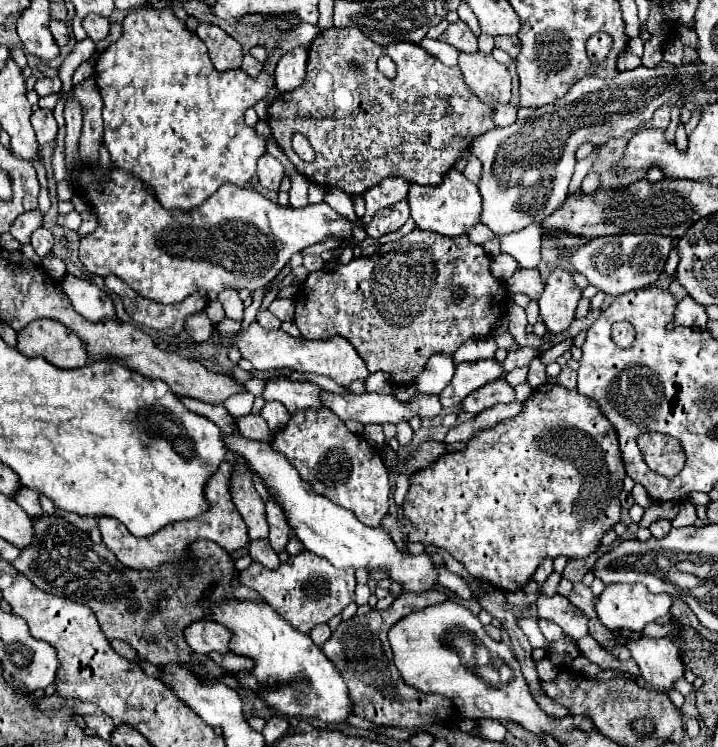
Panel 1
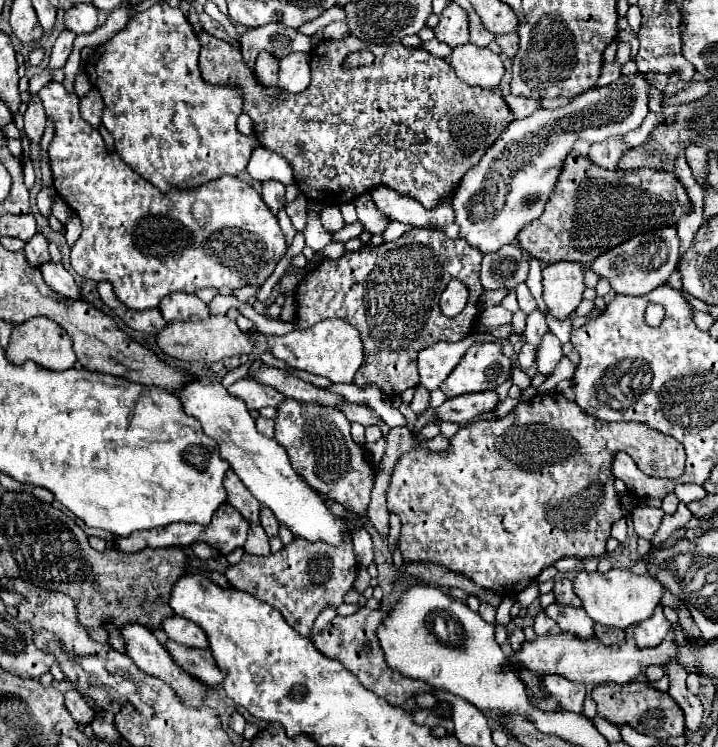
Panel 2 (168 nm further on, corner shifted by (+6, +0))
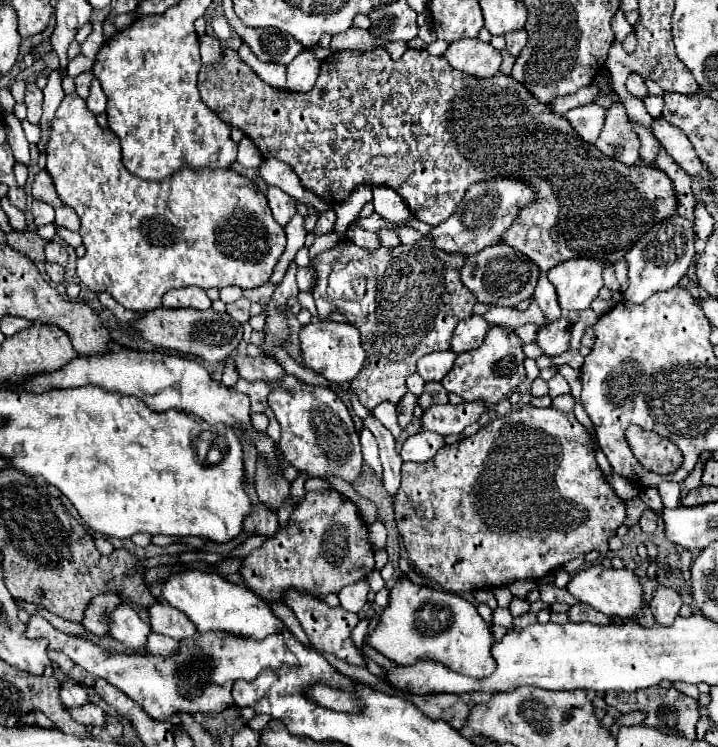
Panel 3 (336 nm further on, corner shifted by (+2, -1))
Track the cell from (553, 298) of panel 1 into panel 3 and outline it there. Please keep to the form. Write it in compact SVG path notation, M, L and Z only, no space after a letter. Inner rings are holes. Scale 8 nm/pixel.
M580 258L558 264L548 272L548 280L558 294L558 304L566 314L590 308L590 302L604 286L602 268L602 262Z

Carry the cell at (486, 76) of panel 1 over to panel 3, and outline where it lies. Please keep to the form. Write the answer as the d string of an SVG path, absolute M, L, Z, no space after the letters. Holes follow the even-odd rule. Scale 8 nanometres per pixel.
M458 40L448 46L448 52L444 54L452 68L476 76L476 78L492 78L500 72L502 54L494 50L490 44L484 44L480 40Z

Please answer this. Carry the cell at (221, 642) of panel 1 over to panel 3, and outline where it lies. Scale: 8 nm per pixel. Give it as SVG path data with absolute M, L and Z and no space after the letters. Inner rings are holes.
M156 602L150 606L150 626L154 632L166 634L170 638L192 638L196 634L196 626L186 618L186 614L174 610L166 602Z

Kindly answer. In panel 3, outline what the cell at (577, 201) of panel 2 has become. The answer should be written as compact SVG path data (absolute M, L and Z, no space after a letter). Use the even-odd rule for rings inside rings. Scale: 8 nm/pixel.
M384 46L360 52L360 50L342 50L336 52L330 62L324 62L322 72L318 76L318 82L314 86L314 90L298 94L298 92L290 92L290 90L276 90L272 86L268 86L266 82L262 82L254 70L250 70L250 66L246 62L240 60L238 52L232 48L222 48L222 60L216 64L208 64L200 68L198 74L198 90L200 96L204 100L204 104L208 108L212 108L214 112L218 112L220 118L224 118L224 122L228 122L230 126L238 126L244 130L244 134L248 138L252 138L252 142L258 146L258 150L262 152L264 158L278 158L286 164L290 164L294 168L294 172L298 174L302 186L310 192L314 192L318 198L322 198L328 204L338 204L344 202L346 198L350 198L352 190L360 184L368 184L368 186L390 186L394 188L402 200L406 200L410 212L426 222L426 224L440 224L446 218L450 218L454 214L454 210L458 208L464 192L468 190L470 184L476 182L484 182L490 178L498 178L506 172L510 172L512 176L520 176L526 178L536 190L538 190L538 202L534 206L528 206L526 210L522 210L522 214L518 214L518 218L514 220L514 226L510 226L510 232L506 232L506 238L502 240L504 244L510 244L512 248L516 248L518 252L522 252L524 256L528 256L534 264L538 264L538 268L542 272L548 272L552 266L572 260L572 258L594 258L600 260L604 264L614 264L620 258L624 258L626 250L630 250L630 246L634 246L634 242L638 242L638 238L642 238L654 224L670 218L676 214L678 208L678 198L672 186L672 180L656 166L646 166L646 164L632 164L632 166L624 166L618 160L606 158L594 144L582 142L582 138L578 138L574 134L574 130L570 128L570 124L566 122L564 116L554 116L550 114L550 108L542 102L536 102L536 98L532 94L528 94L528 90L520 84L514 82L514 78L504 76L502 72L496 74L494 78L486 78L486 80L478 80L474 76L466 76L458 70L454 70L448 60L444 56L432 56L426 50L412 50L408 48L404 52L404 56L400 60L392 60L388 50Z

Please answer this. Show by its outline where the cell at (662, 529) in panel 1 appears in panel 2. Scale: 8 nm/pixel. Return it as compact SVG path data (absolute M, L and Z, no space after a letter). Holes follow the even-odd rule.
M636 507L636 509L632 511L632 523L634 523L634 529L636 529L638 537L650 539L650 537L658 531L662 517L664 517L664 511L662 511L662 509Z

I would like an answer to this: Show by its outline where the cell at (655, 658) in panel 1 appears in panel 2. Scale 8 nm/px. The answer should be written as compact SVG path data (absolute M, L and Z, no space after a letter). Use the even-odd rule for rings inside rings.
M658 605L658 609L654 611L654 615L648 621L642 621L630 629L626 629L628 637L634 637L638 647L656 647L664 641L668 629L670 629L670 621L664 617L664 607Z

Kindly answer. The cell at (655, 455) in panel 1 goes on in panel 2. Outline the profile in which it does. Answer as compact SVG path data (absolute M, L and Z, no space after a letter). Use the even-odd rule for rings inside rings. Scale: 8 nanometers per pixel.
M548 393L548 395L536 395L530 401L522 401L516 405L506 417L502 419L480 419L474 423L468 423L460 427L460 431L450 439L448 449L434 453L424 447L410 449L404 453L392 471L390 477L390 487L388 487L388 511L396 513L402 521L402 533L400 533L400 553L406 563L438 563L454 573L460 573L468 579L472 579L476 585L490 589L498 593L500 597L516 597L522 589L532 583L532 579L538 577L538 573L544 567L554 565L562 557L582 557L582 559L592 559L592 557L602 557L606 553L606 541L610 537L610 529L614 521L624 517L622 507L618 505L618 493L614 491L615 477L610 471L610 463L614 459L616 451L626 451L632 459L636 459L636 465L652 477L676 479L678 473L684 473L684 449L682 443L676 441L674 437L668 437L664 433L658 433L656 429L650 429L648 425L642 423L604 423L598 421L590 415L586 415L576 403L564 399L560 393Z

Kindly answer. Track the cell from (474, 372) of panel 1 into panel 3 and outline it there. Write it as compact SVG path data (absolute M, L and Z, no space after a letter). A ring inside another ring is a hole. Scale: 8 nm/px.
M492 326L480 348L460 354L458 362L454 364L454 370L450 370L450 374L442 380L442 386L448 392L462 396L464 400L482 398L488 406L492 406L502 398L506 398L512 390L516 390L526 380L522 360L524 360L524 352L520 338L508 328Z

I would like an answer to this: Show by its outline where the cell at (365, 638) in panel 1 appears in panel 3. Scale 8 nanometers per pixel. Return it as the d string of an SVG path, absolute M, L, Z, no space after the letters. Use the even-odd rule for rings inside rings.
M288 594L286 596L286 604L292 608L296 618L300 620L304 632L308 634L310 644L316 650L334 654L336 658L340 658L340 660L344 660L348 664L354 664L354 666L366 666L362 650L352 642L352 636L350 636L352 630L356 628L356 624L360 622L358 614L342 610L342 608L330 608L326 602L322 602L318 598L306 598L304 594Z

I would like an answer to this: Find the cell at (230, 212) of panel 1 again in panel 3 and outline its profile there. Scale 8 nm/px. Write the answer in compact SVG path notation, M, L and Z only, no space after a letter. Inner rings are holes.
M70 94L64 96L64 100L60 102L56 116L52 120L52 136L48 140L46 146L46 154L48 154L48 162L46 162L46 170L52 176L52 182L56 186L56 192L60 196L60 200L68 206L72 206L76 210L76 214L82 220L82 228L80 228L80 236L86 248L86 254L82 258L76 260L76 274L82 280L84 286L88 286L94 292L110 292L114 296L116 302L120 302L124 308L134 310L134 312L150 312L162 306L162 296L172 290L172 288L184 288L184 286L198 286L198 288L226 288L226 286L240 286L240 288L256 288L268 282L276 262L280 260L284 248L286 248L286 234L284 228L272 218L272 212L268 208L268 200L266 196L258 190L258 186L242 176L236 174L234 170L182 170L178 174L174 174L174 178L166 178L166 182L150 182L150 180L140 180L136 176L132 176L124 164L122 164L122 154L120 154L120 140L112 134L110 128L100 128L96 122L96 116L86 108L86 100L82 100L78 94Z

